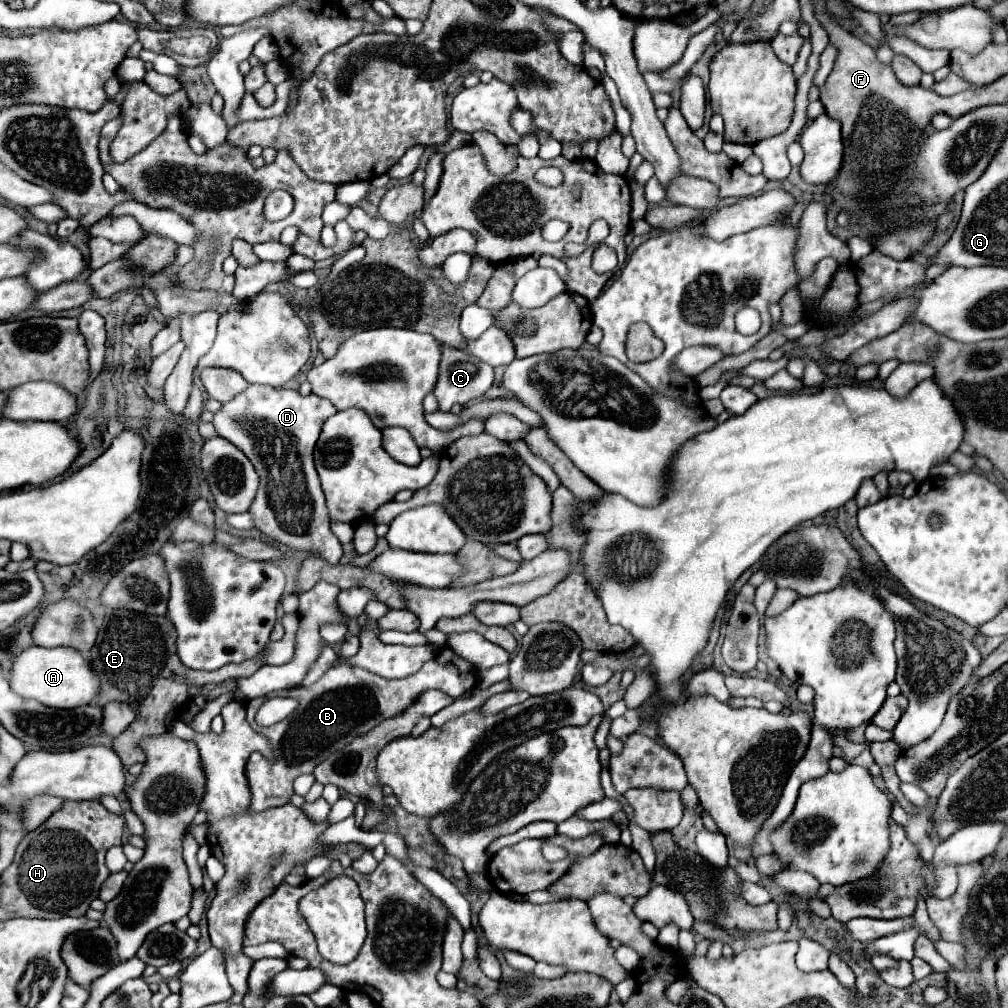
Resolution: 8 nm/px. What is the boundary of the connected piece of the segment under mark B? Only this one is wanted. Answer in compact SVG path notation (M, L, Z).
M449 648L439 650L439 654L433 660L425 662L417 674L407 676L403 680L387 680L369 670L343 662L341 666L333 666L331 670L327 670L325 676L321 676L321 680L317 680L317 684L309 688L297 686L291 690L281 690L277 696L297 698L299 708L287 720L271 728L261 728L253 720L263 698L249 700L245 704L247 720L257 734L269 738L275 758L273 762L269 762L261 752L253 752L247 762L247 776L253 792L251 808L257 812L267 810L271 806L287 804L293 796L293 780L297 776L311 774L317 764L327 760L333 752L345 748L345 744L349 744L353 738L367 734L383 720L405 712L405 708L409 708L409 704L413 704L421 696L421 692L437 688L449 694L451 698L461 698L475 686L477 676L475 672L465 672L463 676L457 660L457 654L453 654Z

